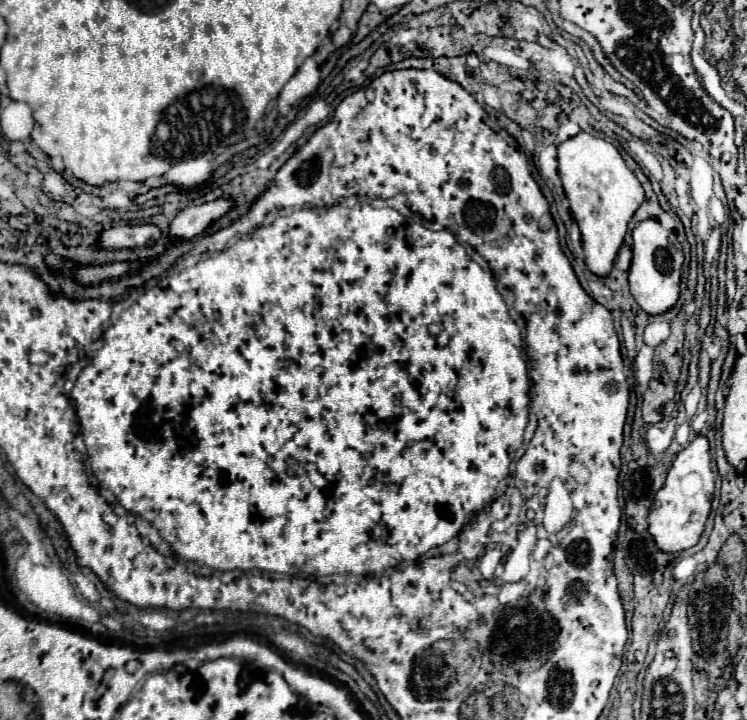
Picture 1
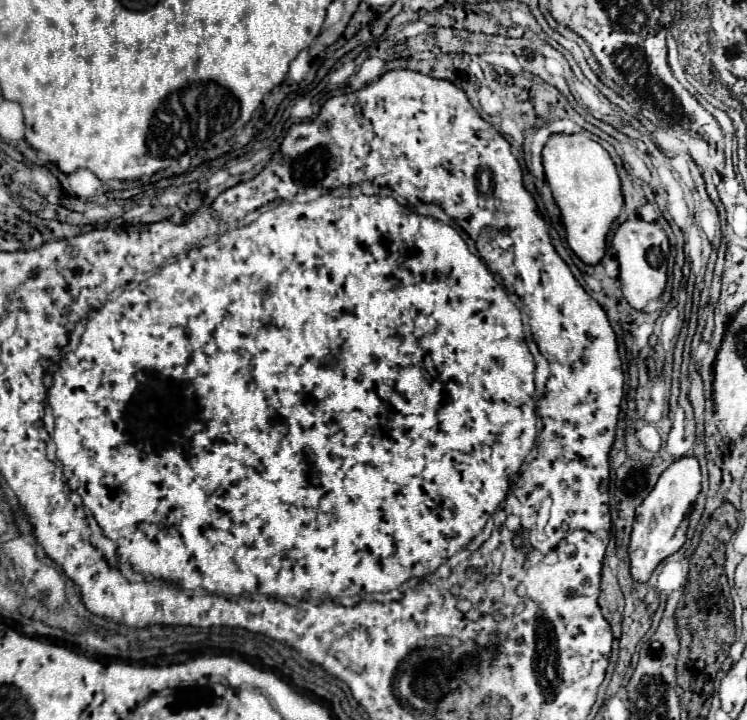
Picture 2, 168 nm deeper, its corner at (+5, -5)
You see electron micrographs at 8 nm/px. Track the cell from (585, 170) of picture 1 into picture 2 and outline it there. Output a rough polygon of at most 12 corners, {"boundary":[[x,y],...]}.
{"boundary":[[585,133],[551,135],[547,185],[569,247],[605,257],[625,205],[613,159]]}

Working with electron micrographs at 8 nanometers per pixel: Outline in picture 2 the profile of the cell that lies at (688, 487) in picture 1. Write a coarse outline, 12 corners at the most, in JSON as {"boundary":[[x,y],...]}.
{"boundary":[[693,455],[673,461],[637,507],[631,575],[677,553],[701,491]]}

